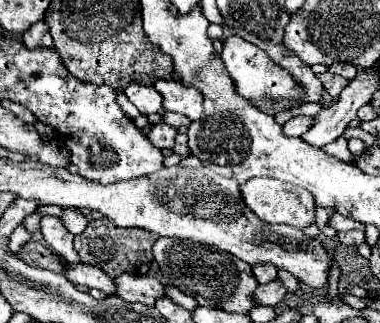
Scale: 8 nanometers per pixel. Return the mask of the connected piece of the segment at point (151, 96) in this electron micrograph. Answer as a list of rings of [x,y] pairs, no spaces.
[[[130,83],[126,89],[124,89],[126,97],[130,99],[130,103],[144,115],[150,115],[150,113],[160,113],[162,109],[162,97],[160,93],[154,89],[154,87],[146,87],[146,85],[136,85],[136,83]]]

